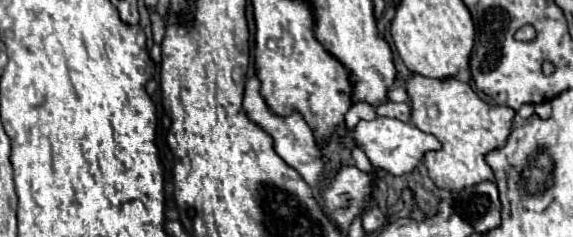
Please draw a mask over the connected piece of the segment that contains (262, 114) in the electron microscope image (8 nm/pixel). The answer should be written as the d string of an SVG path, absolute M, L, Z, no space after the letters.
M250 78L250 80L246 82L244 110L246 110L248 118L250 118L254 124L258 124L264 132L268 132L268 134L272 136L276 154L278 154L288 166L292 166L310 188L316 188L318 178L322 176L322 170L324 170L324 162L326 162L326 160L324 160L322 152L316 148L316 140L314 140L314 136L312 136L312 130L310 130L308 124L302 120L302 116L300 116L300 114L290 114L290 116L284 116L284 118L274 116L274 114L268 110L266 102L262 100L262 96L260 96L260 80L258 80L258 78Z

